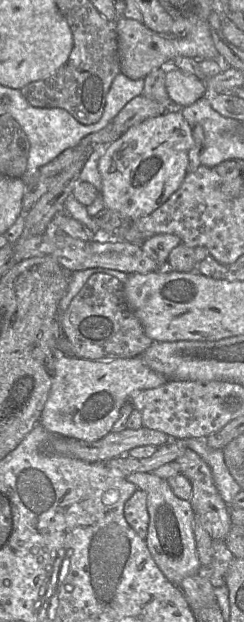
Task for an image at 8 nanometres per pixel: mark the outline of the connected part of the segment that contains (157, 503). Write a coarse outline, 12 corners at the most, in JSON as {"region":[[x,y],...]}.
{"region":[[152,472],[125,478],[147,494],[145,542],[179,586],[205,571],[194,511]]}

